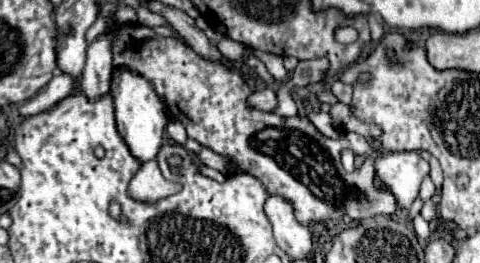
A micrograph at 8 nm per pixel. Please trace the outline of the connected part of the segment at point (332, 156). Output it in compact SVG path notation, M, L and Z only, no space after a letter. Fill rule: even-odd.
M115 26L115 28L111 28L111 30L113 30L113 34L115 34L115 44L113 44L113 64L115 64L115 66L127 66L129 70L133 70L133 72L143 74L145 78L149 78L149 80L153 82L157 94L161 96L161 100L167 104L167 110L169 110L171 120L183 122L185 128L187 128L187 136L189 136L189 138L197 140L199 144L203 144L203 146L207 146L207 148L211 148L211 150L215 150L215 152L219 152L219 154L223 154L223 156L233 158L233 160L239 164L239 168L241 168L243 172L249 172L249 174L253 174L255 178L259 178L259 180L263 182L263 186L267 188L269 194L283 194L283 196L287 196L287 198L291 200L293 208L295 208L295 218L297 218L303 226L307 226L313 234L317 234L317 236L327 236L325 220L345 220L345 218L349 218L349 220L361 224L363 220L377 218L377 216L391 216L391 214L397 212L399 206L397 206L395 196L393 196L385 186L377 186L377 184L375 184L375 176L377 176L375 160L377 160L379 156L383 156L383 154L381 154L379 148L375 148L369 140L365 140L365 138L359 136L357 132L343 132L343 136L339 136L339 138L325 138L325 136L323 136L323 134L321 134L321 132L319 132L319 130L317 130L307 118L301 118L301 116L295 116L295 118L283 118L283 116L279 116L279 114L269 114L269 112L263 112L263 110L259 110L259 108L249 106L247 100L249 100L249 96L251 96L253 90L245 84L245 80L239 76L237 70L227 70L227 68L221 66L221 64L213 64L213 62L209 62L209 60L203 60L201 56L197 56L197 54L193 52L193 48L189 48L189 44L185 44L185 40L181 40L181 38L177 38L177 36L163 38L163 36L155 34L155 32L153 32L151 28L147 28L147 26ZM345 148L351 150L357 158L361 158L361 164L359 164L353 172L347 172L347 170L343 168L343 164L341 164L341 150L345 150Z

